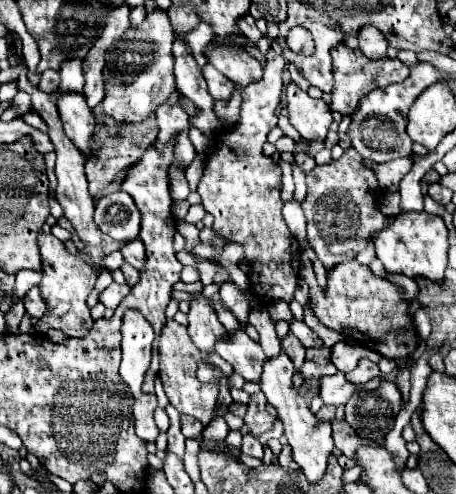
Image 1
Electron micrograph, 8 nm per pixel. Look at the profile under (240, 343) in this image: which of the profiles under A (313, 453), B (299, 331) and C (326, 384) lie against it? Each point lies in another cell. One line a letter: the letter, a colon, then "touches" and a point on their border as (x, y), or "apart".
A: touches (262, 370)
B: apart
C: apart

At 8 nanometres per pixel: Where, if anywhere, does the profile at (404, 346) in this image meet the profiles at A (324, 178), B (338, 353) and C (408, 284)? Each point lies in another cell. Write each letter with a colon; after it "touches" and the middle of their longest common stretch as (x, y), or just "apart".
A: touches (340, 263)
B: touches (369, 347)
C: touches (399, 287)

